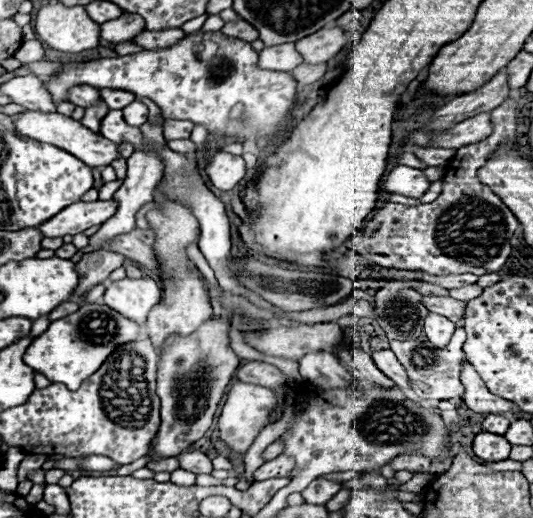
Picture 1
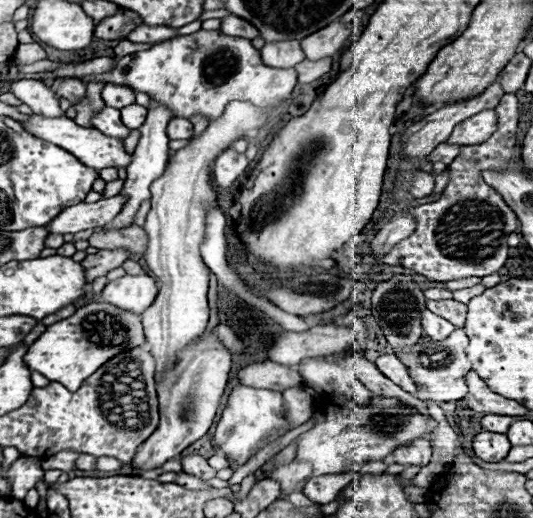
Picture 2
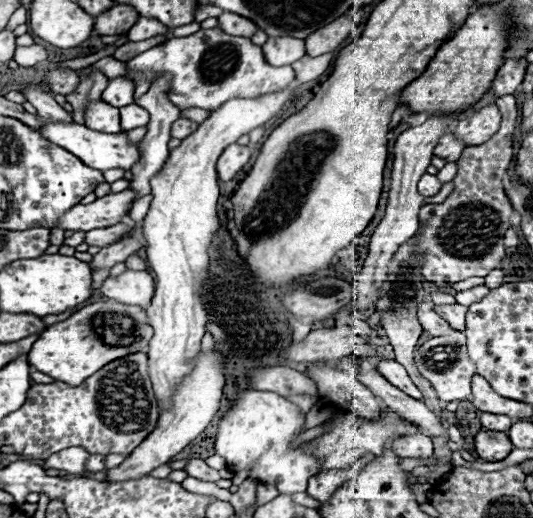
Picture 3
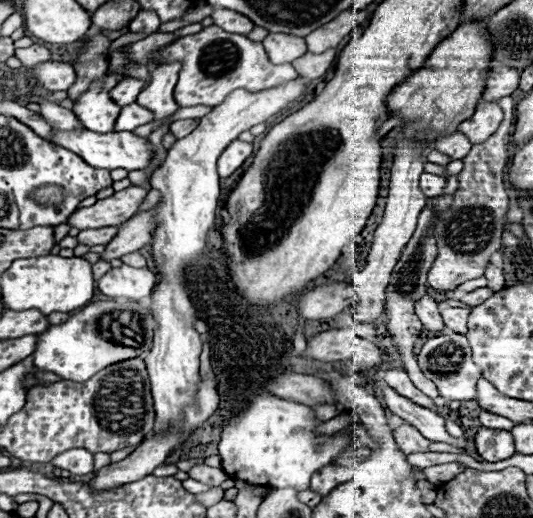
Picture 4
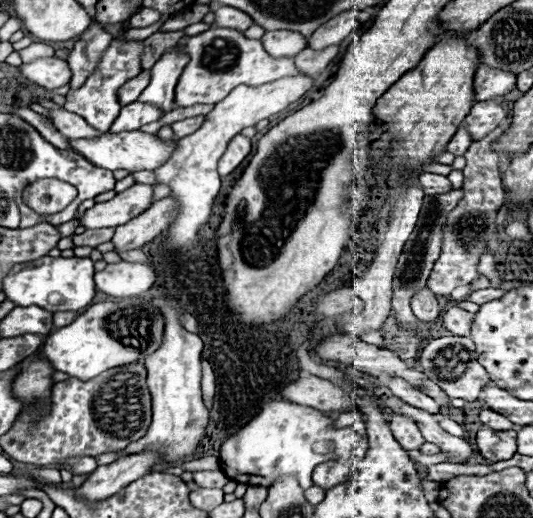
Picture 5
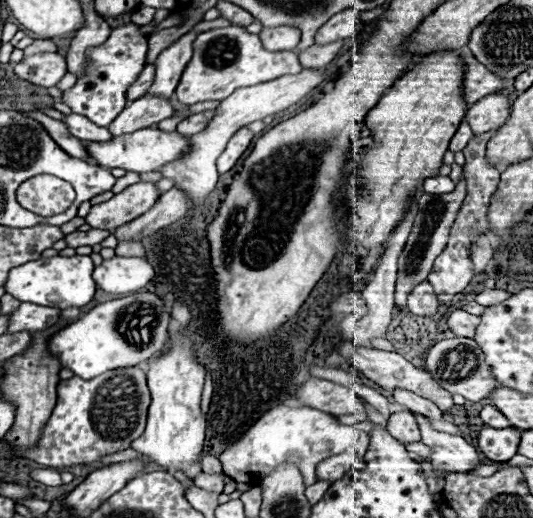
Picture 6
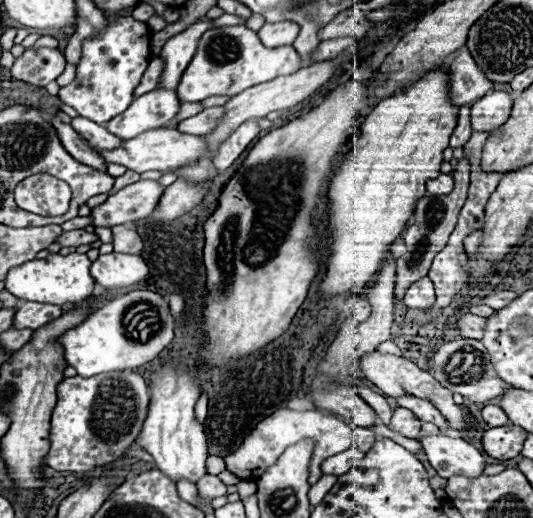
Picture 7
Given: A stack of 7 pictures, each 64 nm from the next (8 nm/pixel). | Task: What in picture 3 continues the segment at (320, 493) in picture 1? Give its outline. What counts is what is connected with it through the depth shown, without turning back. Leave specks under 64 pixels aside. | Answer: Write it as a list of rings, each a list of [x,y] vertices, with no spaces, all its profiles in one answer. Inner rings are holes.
[[[354,468],[350,470],[330,470],[330,472],[318,472],[316,476],[312,476],[308,480],[308,488],[306,494],[312,496],[318,502],[328,502],[328,498],[332,498],[332,494],[344,486],[344,482],[350,482],[352,478],[356,478],[358,472]]]

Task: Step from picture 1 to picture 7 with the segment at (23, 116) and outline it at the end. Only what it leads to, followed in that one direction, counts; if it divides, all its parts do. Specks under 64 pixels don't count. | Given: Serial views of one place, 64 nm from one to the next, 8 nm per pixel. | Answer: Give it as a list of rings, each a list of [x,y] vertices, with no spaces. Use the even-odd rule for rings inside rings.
[[[156,128],[150,132],[138,134],[132,140],[124,140],[124,146],[118,146],[116,150],[98,150],[98,154],[104,158],[106,164],[120,164],[120,166],[126,166],[128,170],[142,174],[148,170],[170,172],[174,168],[192,164],[204,156],[204,150],[206,150],[206,142],[200,136],[182,134],[174,128]]]

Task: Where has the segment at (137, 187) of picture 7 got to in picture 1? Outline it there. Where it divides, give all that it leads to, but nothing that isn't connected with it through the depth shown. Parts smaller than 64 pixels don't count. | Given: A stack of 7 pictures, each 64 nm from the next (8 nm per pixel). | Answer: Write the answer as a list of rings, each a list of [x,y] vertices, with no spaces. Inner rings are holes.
[[[76,202],[72,206],[66,206],[60,210],[60,214],[52,216],[44,226],[38,226],[42,236],[46,238],[58,238],[58,236],[74,236],[84,232],[90,226],[104,224],[112,214],[116,212],[116,202]]]

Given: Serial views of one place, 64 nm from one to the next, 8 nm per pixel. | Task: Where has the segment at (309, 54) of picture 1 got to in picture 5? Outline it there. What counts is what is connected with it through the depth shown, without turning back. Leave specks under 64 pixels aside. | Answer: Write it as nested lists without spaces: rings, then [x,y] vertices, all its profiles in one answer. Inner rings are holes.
[[[348,10],[344,14],[338,14],[336,18],[328,20],[324,26],[320,26],[308,38],[308,48],[312,48],[312,50],[324,50],[328,46],[342,44],[350,34],[356,32],[361,27],[357,15],[358,10]]]

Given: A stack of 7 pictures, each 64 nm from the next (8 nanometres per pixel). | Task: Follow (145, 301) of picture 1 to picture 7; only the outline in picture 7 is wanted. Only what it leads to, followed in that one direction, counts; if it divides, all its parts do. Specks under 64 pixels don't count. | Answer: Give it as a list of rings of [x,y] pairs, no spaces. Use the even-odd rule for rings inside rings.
[[[104,254],[90,268],[96,284],[106,290],[124,290],[148,278],[148,264],[134,254]]]

